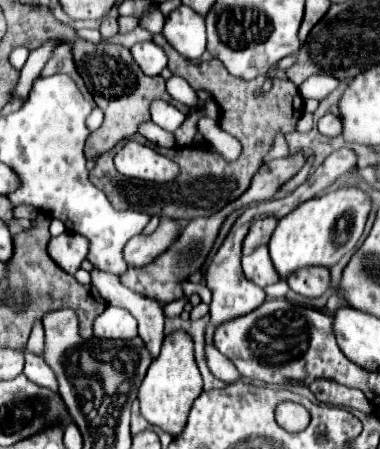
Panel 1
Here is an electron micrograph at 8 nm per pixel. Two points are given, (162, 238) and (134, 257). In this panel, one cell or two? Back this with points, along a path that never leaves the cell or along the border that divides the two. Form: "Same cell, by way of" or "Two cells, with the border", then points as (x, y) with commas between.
Same cell, by way of (148, 247)

